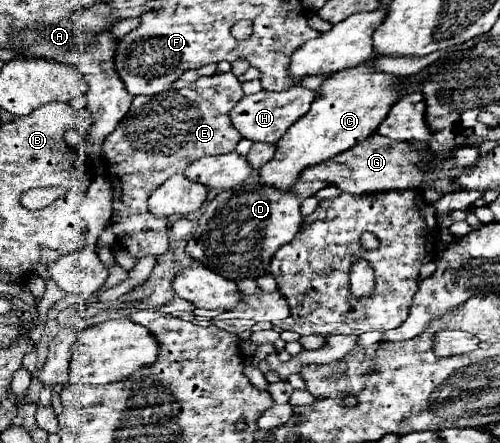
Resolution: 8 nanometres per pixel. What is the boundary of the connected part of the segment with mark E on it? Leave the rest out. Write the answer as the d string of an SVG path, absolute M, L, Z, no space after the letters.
M229 74L199 78L181 90L167 90L157 96L135 96L123 122L107 136L103 158L107 176L113 186L113 220L117 244L129 250L137 260L161 256L169 246L167 220L155 218L147 210L147 198L173 174L179 174L191 162L211 156L229 154L241 140L231 126L229 110L243 98L241 82Z

